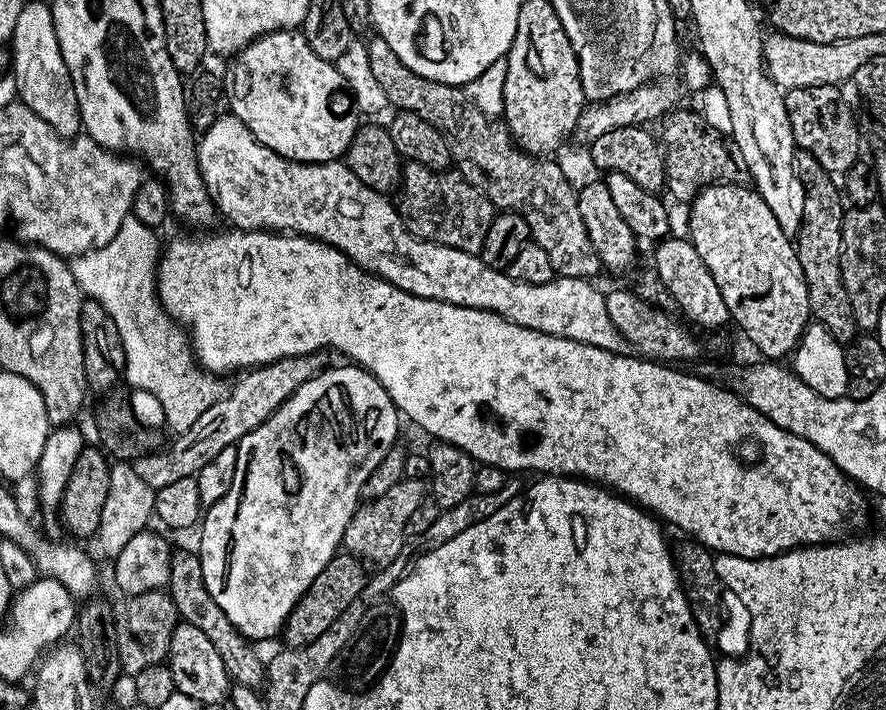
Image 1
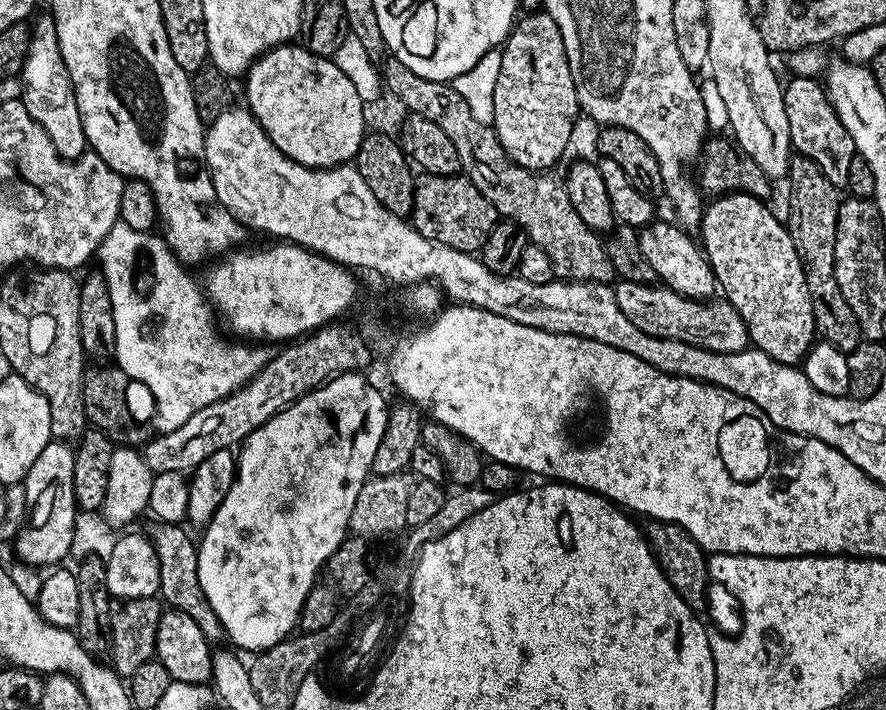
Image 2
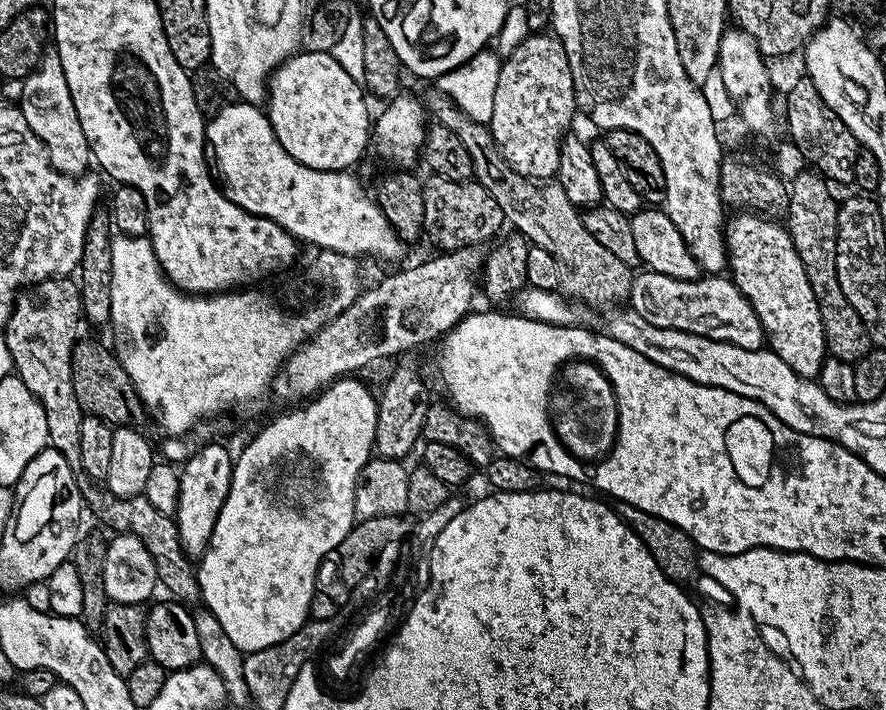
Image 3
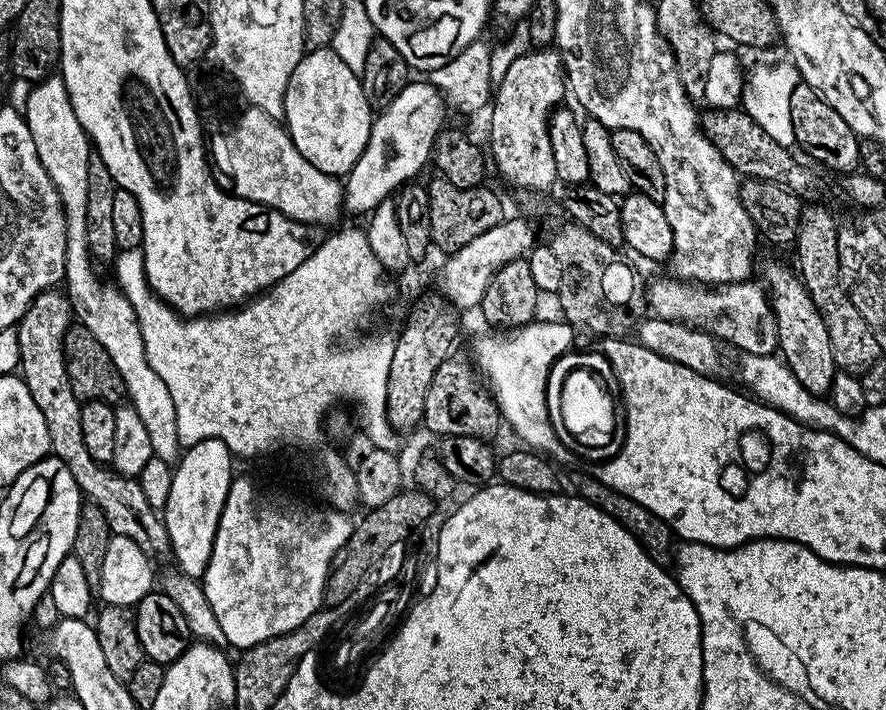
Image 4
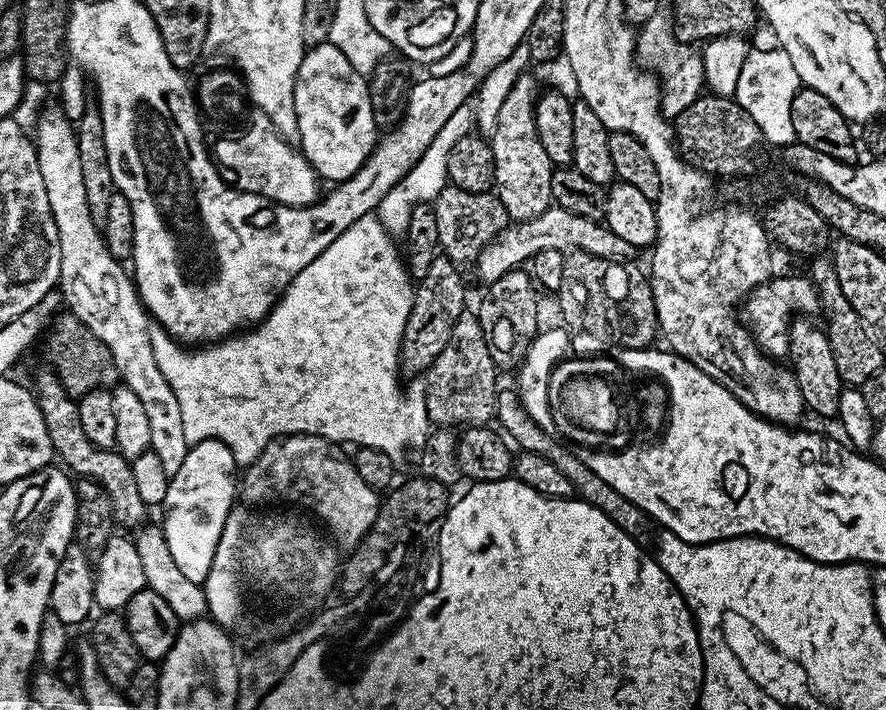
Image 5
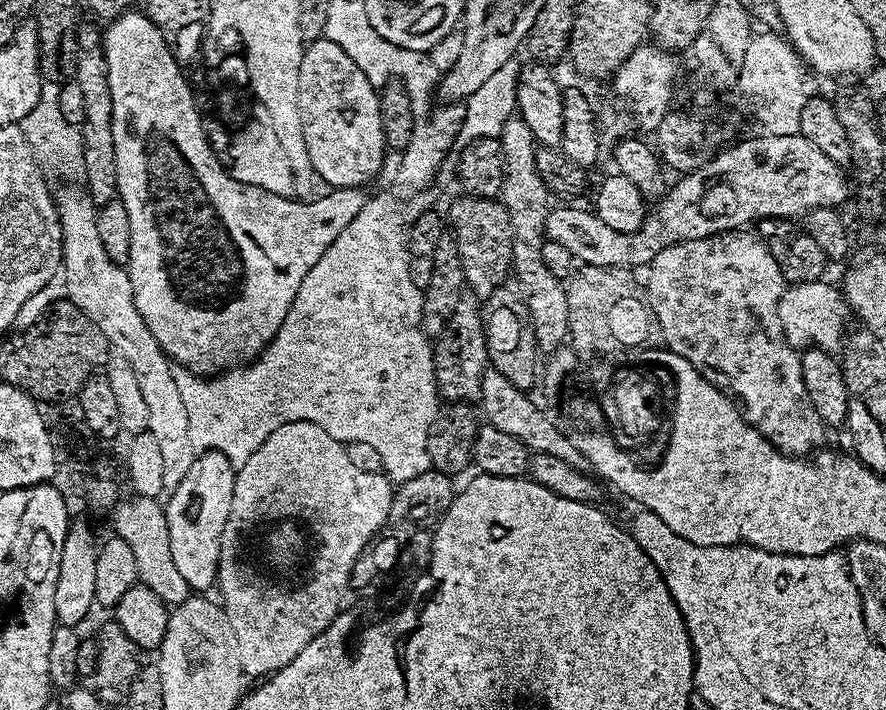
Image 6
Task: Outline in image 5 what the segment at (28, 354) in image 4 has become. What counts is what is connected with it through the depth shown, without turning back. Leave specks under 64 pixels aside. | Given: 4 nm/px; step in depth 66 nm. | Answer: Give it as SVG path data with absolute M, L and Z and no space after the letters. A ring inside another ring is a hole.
M43 371L36 376L34 395L37 406L42 410L42 418L46 422L46 430L50 434L52 450L58 457L59 463L77 477L98 482L102 486L102 490L106 490L106 494L110 494L110 506L114 506L114 518L121 529L139 529L149 519L150 508L144 504L137 489L131 463L125 460L119 452L110 448L94 446L94 442L90 442L90 438L86 438L86 433L82 431L82 421L78 418L76 400L62 386L55 371Z

